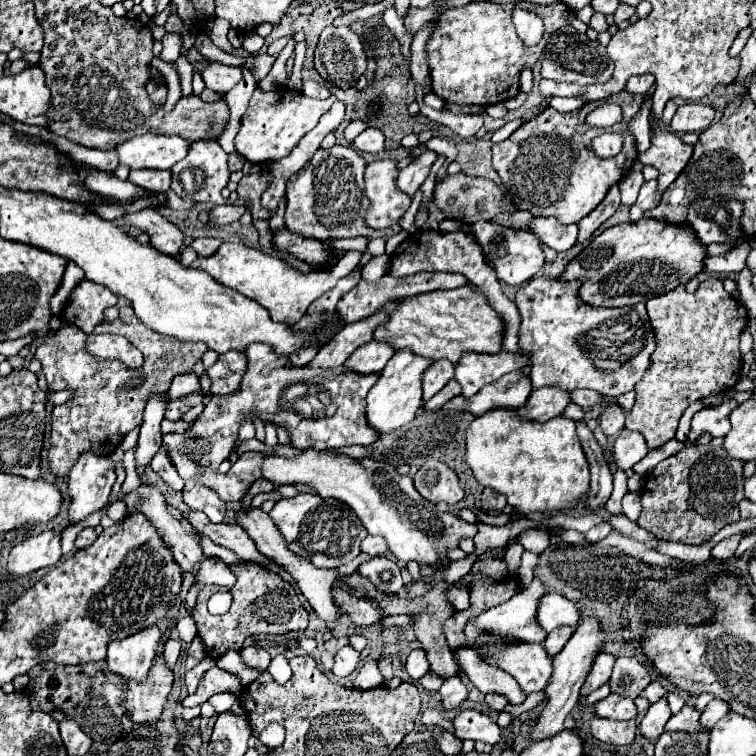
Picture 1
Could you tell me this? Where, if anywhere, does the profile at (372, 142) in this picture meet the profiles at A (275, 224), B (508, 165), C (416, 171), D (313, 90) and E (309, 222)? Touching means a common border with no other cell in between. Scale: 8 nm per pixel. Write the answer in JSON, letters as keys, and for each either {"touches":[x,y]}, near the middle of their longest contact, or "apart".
{"A":"apart","B":"apart","C":"apart","D":"apart","E":{"touches":[355,148]}}

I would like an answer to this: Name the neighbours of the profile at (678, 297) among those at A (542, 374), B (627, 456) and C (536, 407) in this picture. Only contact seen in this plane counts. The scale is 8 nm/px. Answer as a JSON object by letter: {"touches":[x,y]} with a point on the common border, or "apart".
{"A":{"touches":[655,340]},"B":{"touches":[642,433]},"C":"apart"}

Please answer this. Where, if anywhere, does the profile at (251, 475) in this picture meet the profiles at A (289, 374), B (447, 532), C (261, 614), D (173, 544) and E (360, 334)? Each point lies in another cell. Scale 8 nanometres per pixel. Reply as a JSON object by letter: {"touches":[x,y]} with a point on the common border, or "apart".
{"A":{"touches":[210,486]},"B":{"touches":[262,466]},"C":"apart","D":"apart","E":"apart"}

